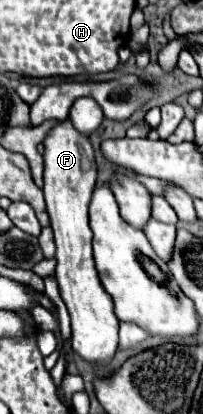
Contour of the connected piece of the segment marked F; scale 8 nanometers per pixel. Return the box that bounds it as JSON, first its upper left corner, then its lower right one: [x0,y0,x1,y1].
[44,119,118,365]

